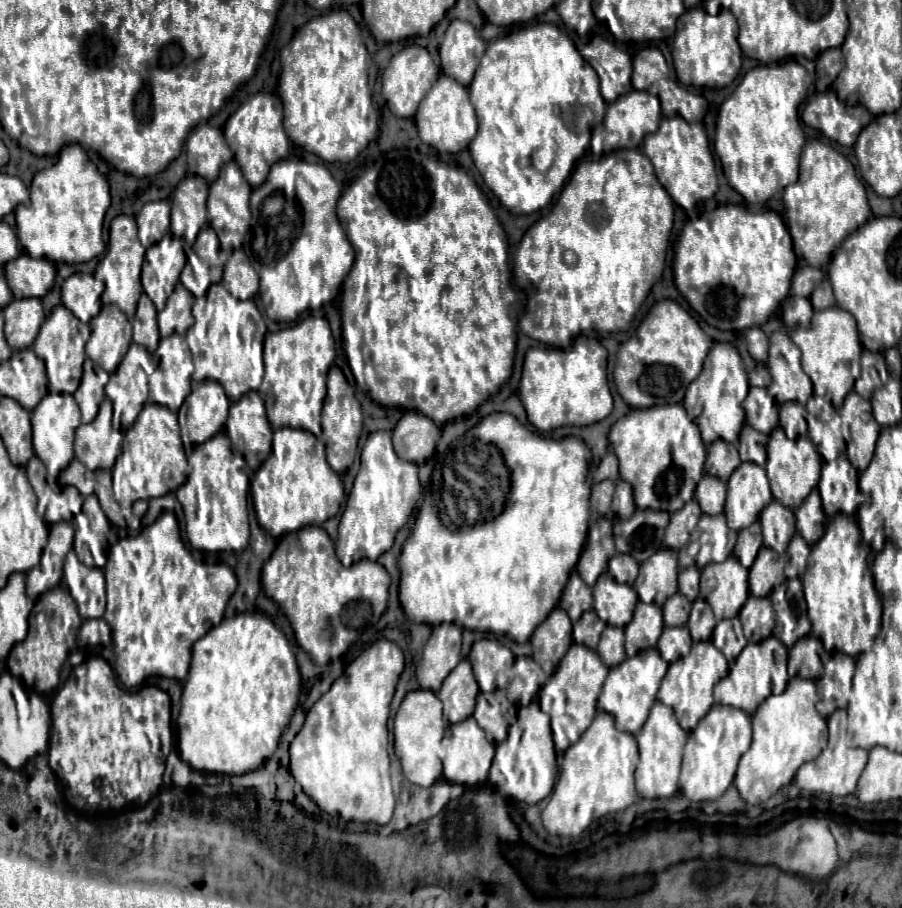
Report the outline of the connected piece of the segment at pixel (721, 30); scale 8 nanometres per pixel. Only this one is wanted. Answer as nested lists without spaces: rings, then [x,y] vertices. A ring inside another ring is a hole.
[[[690,9],[678,19],[672,59],[676,75],[682,85],[696,87],[726,87],[730,85],[742,65],[742,51],[738,45],[738,23],[728,9],[718,15],[708,15],[704,9]]]

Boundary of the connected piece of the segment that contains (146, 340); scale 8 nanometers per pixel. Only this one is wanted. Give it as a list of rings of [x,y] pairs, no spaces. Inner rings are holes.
[[[142,295],[138,301],[138,311],[134,319],[134,343],[154,353],[158,347],[158,341],[160,341],[160,335],[158,335],[158,323],[156,323],[156,307],[148,299],[148,295]]]

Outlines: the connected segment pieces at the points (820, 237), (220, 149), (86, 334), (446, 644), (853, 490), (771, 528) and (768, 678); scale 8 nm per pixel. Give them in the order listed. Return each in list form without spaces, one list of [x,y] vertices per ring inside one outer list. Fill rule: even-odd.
[[[815,139],[802,149],[800,179],[784,189],[784,205],[794,249],[812,267],[826,267],[846,235],[870,219],[866,189],[856,177],[854,165],[834,147]]]
[[[208,123],[198,125],[188,135],[186,153],[188,153],[188,171],[192,175],[204,177],[208,183],[216,181],[222,165],[232,161],[232,151],[222,131],[210,127]]]
[[[64,305],[54,307],[50,317],[44,321],[40,335],[34,343],[34,353],[44,361],[50,379],[50,393],[74,393],[82,379],[82,363],[86,359],[85,345],[91,335],[88,324],[78,321],[72,311]]]
[[[442,623],[440,627],[432,629],[432,637],[428,639],[424,653],[422,653],[422,663],[416,671],[418,683],[422,689],[430,689],[434,693],[438,693],[438,689],[442,687],[442,681],[446,679],[446,675],[460,663],[460,645],[462,645],[462,627],[456,623]]]
[[[840,457],[822,467],[818,491],[828,517],[838,513],[852,515],[866,501],[858,488],[858,471],[848,463],[846,457]]]
[[[774,499],[760,515],[760,525],[764,533],[764,545],[772,547],[776,553],[784,555],[794,529],[794,511]]]
[[[774,636],[758,643],[748,643],[744,651],[738,655],[736,663],[730,667],[730,673],[714,687],[714,699],[720,705],[730,705],[752,715],[756,707],[771,694],[780,694],[789,681],[787,671],[788,649]],[[774,667],[774,669],[772,669]],[[778,667],[778,669],[776,669]]]

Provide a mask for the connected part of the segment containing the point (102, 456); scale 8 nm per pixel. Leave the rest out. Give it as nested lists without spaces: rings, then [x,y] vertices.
[[[104,399],[96,419],[76,429],[76,459],[90,471],[112,469],[122,451],[122,435],[112,429],[112,403]]]

